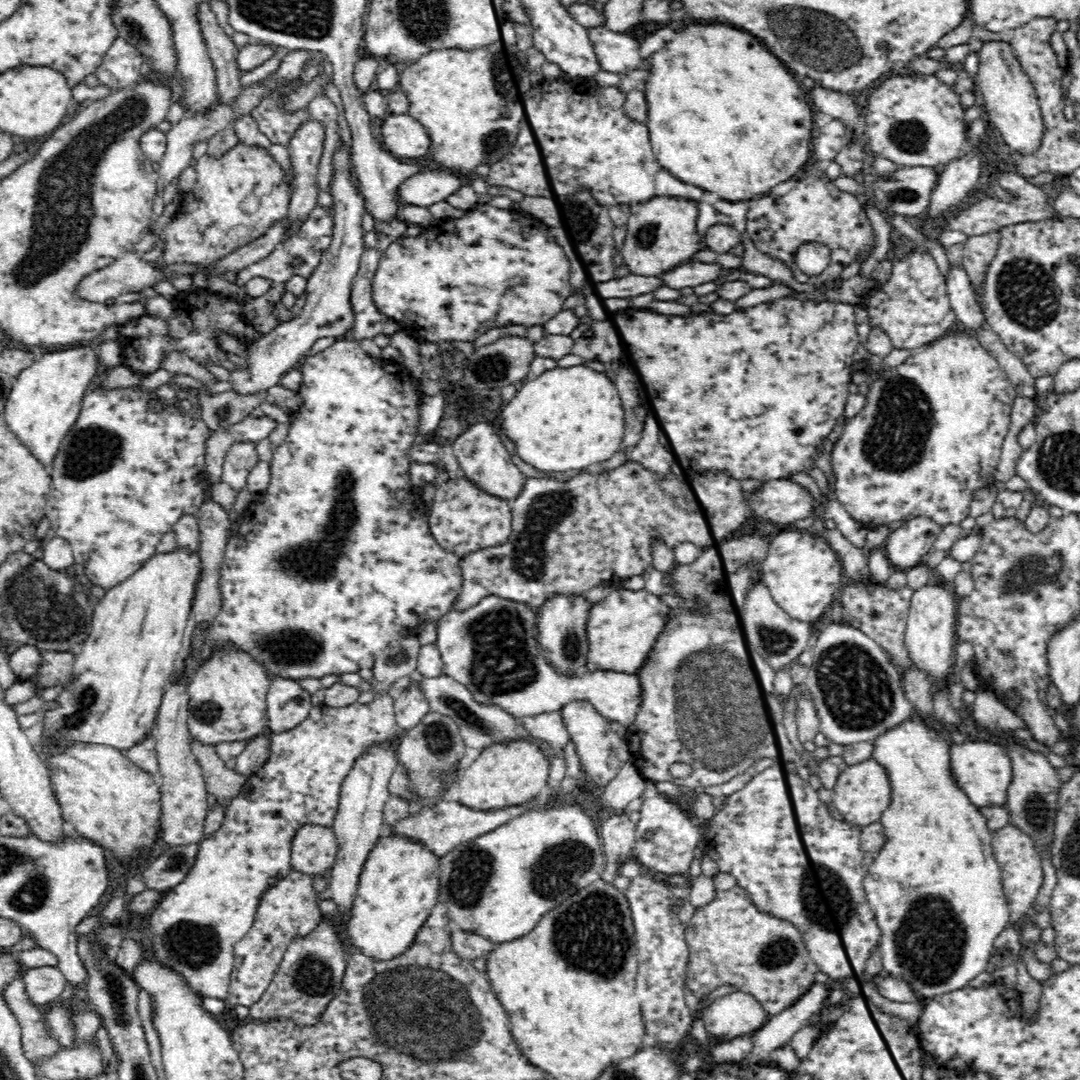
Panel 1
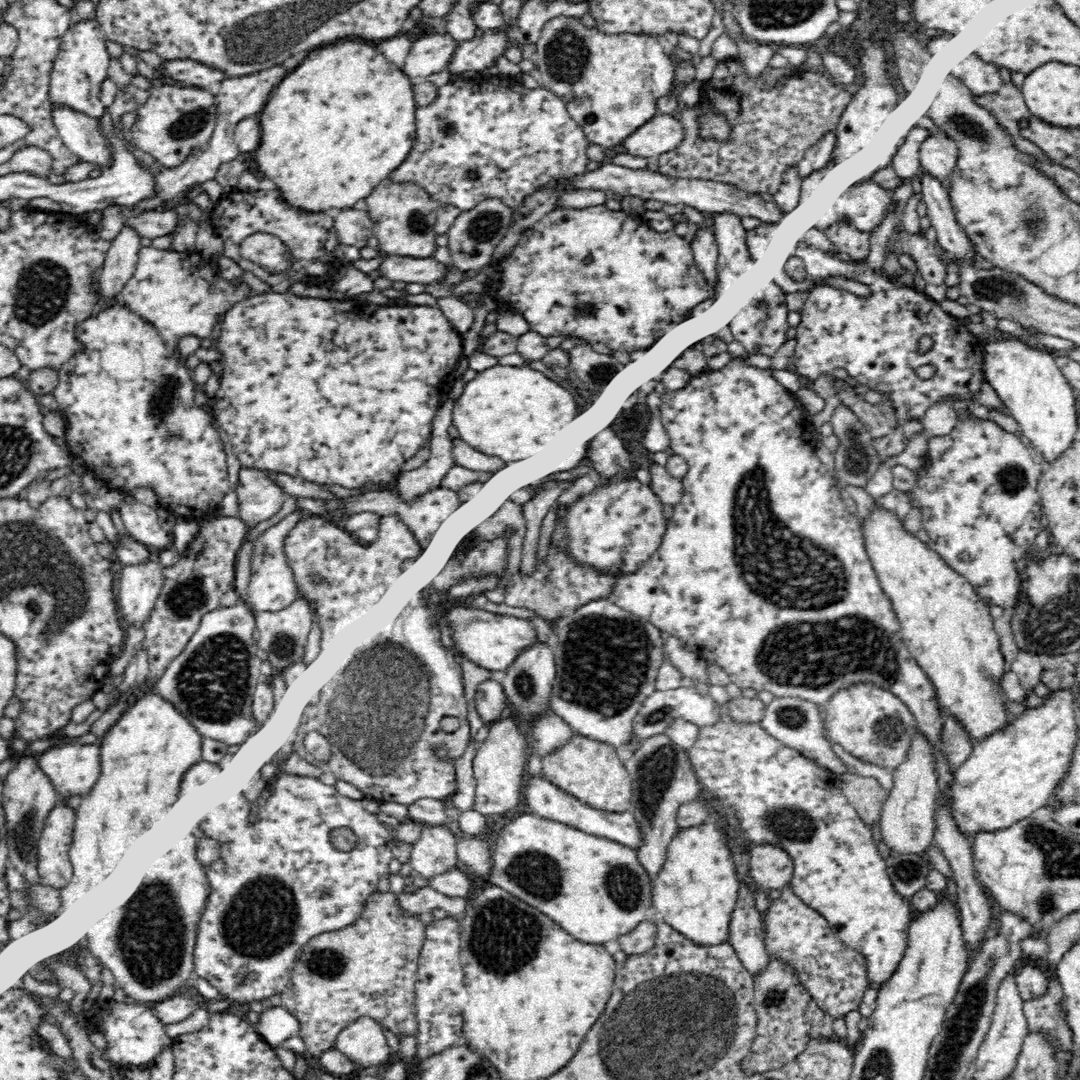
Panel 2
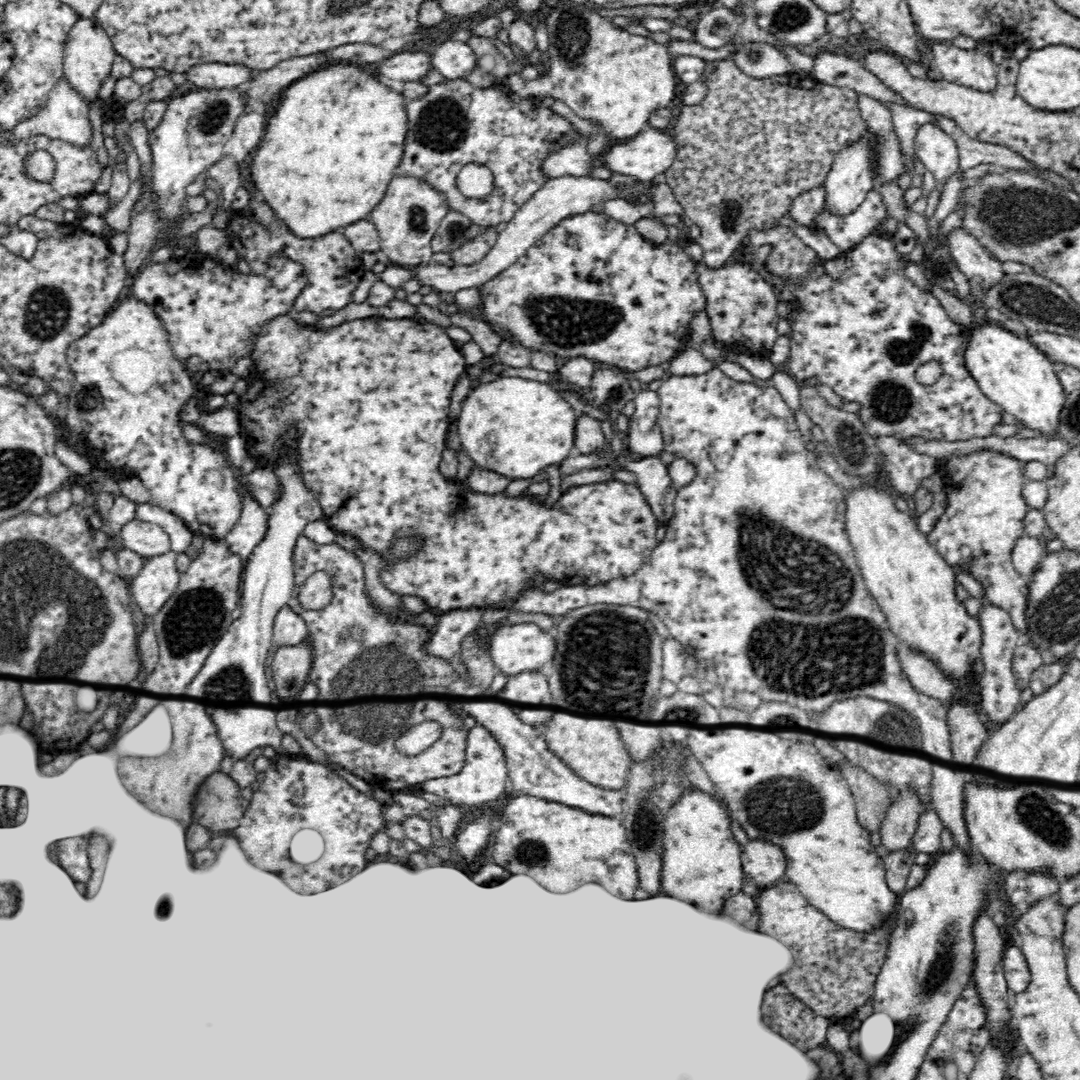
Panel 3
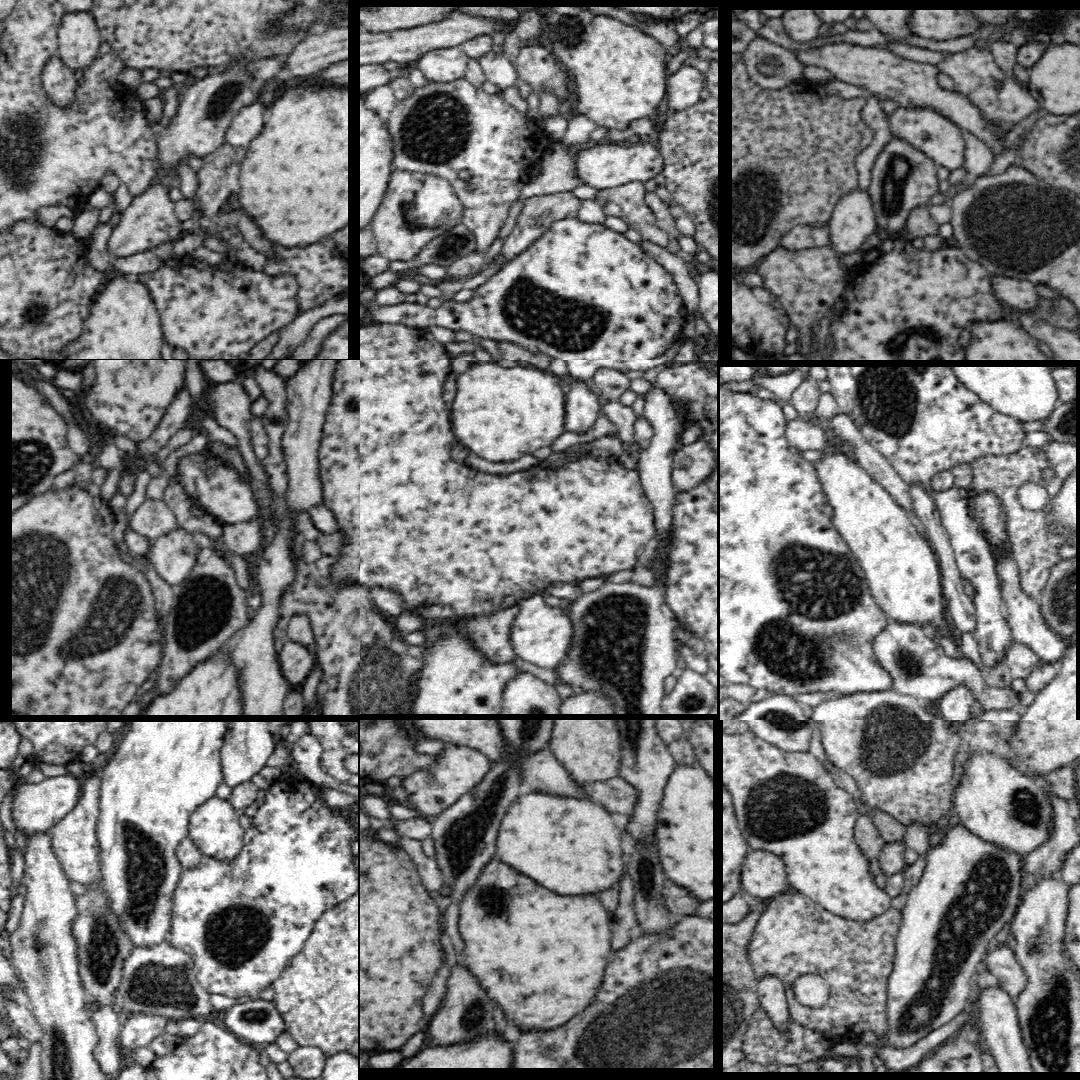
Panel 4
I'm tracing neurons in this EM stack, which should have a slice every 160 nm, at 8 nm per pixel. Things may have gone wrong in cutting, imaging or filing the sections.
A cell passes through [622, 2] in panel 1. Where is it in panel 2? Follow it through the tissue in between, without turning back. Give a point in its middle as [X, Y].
[460, 21]

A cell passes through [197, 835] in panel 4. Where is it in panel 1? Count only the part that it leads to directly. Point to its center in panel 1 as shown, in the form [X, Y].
[862, 792]

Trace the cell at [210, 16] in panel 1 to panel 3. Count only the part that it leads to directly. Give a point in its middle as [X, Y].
[804, 209]

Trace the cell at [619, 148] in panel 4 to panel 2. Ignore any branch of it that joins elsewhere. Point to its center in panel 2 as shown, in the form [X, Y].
[664, 134]

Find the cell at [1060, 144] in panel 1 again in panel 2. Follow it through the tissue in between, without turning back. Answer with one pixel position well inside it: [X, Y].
[41, 20]

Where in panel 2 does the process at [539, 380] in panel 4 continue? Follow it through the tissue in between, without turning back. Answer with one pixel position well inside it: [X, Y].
[515, 412]

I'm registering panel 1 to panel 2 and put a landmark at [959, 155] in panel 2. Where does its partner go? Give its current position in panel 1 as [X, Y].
[130, 147]

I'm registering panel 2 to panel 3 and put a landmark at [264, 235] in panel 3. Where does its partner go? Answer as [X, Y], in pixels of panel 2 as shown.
[260, 229]

